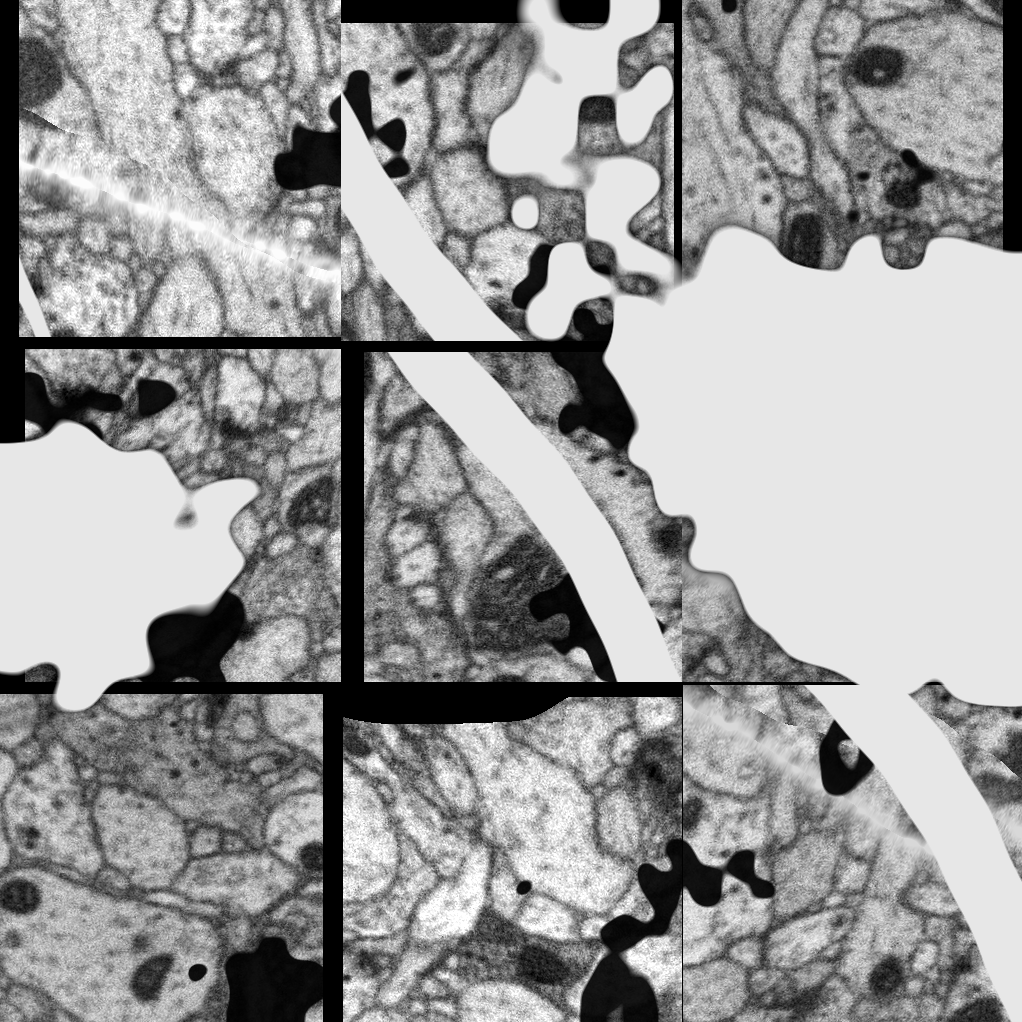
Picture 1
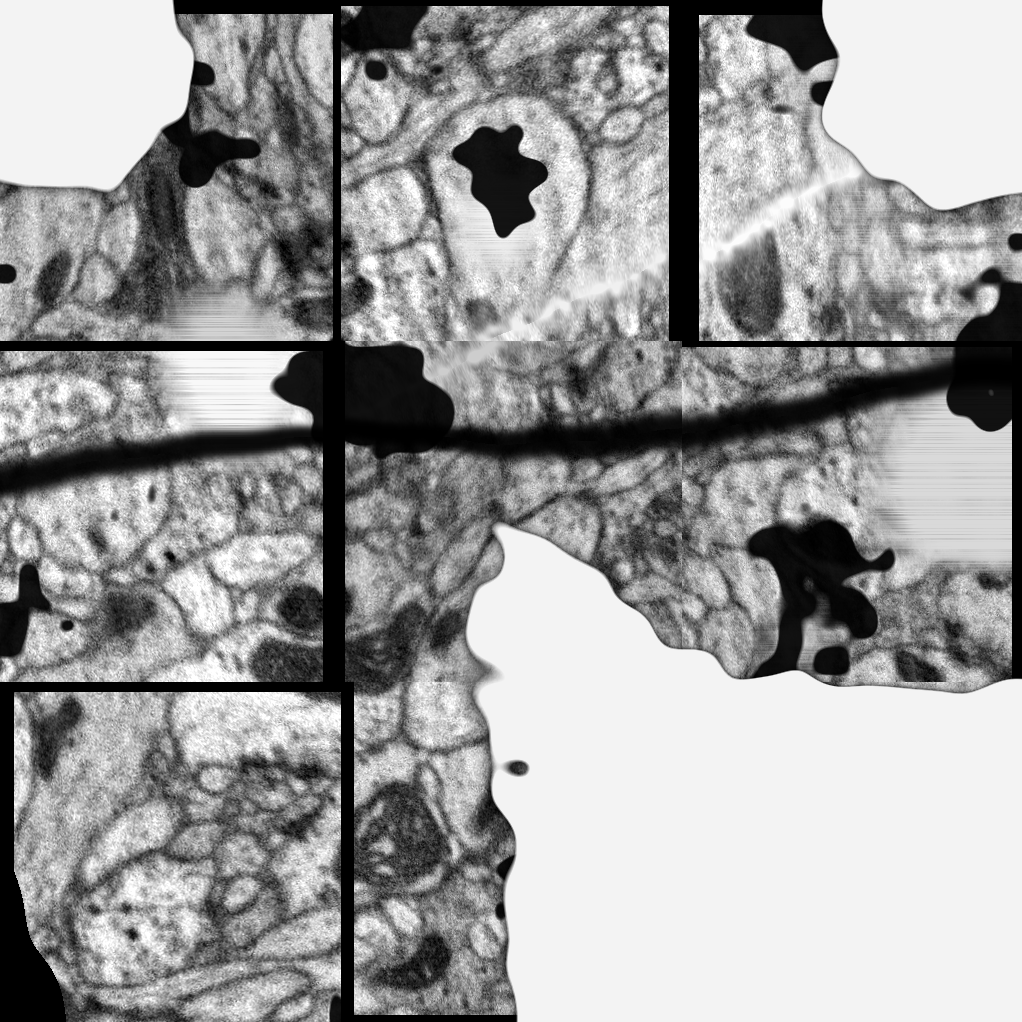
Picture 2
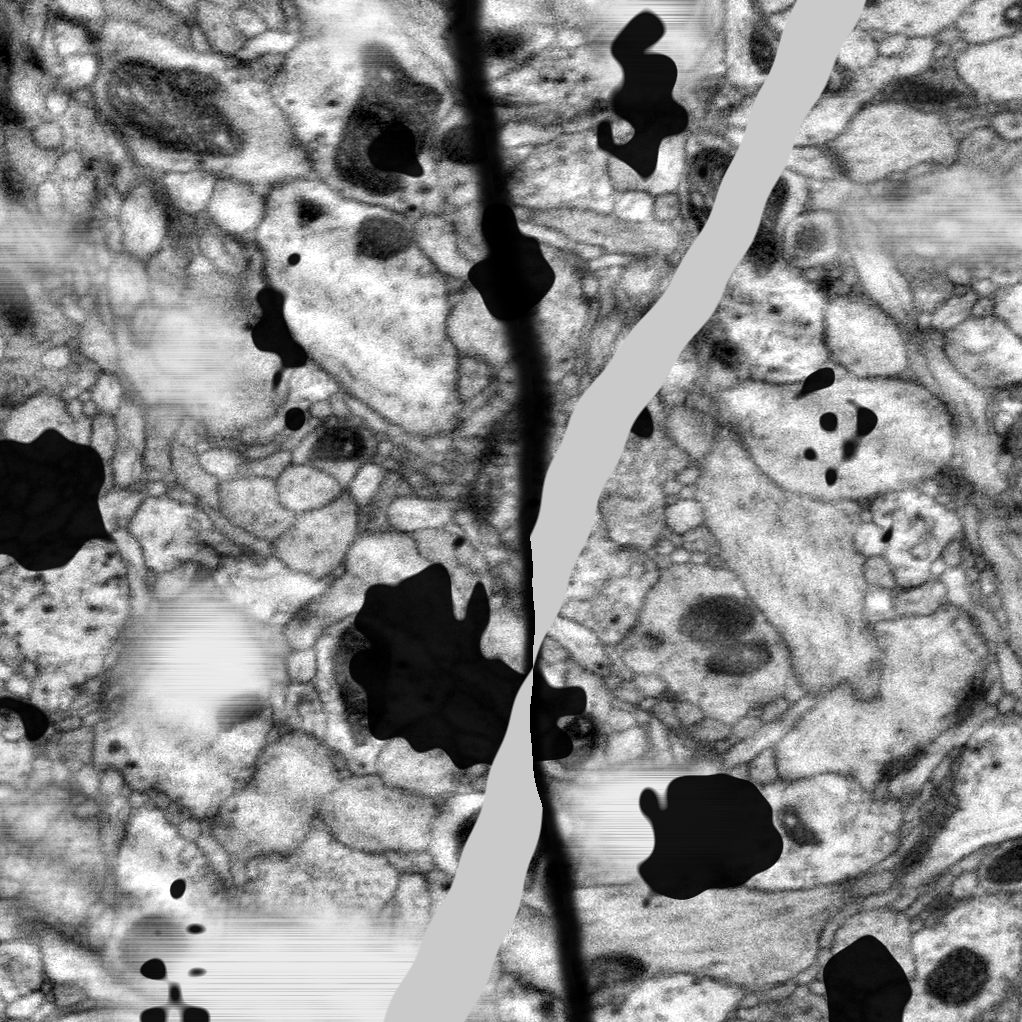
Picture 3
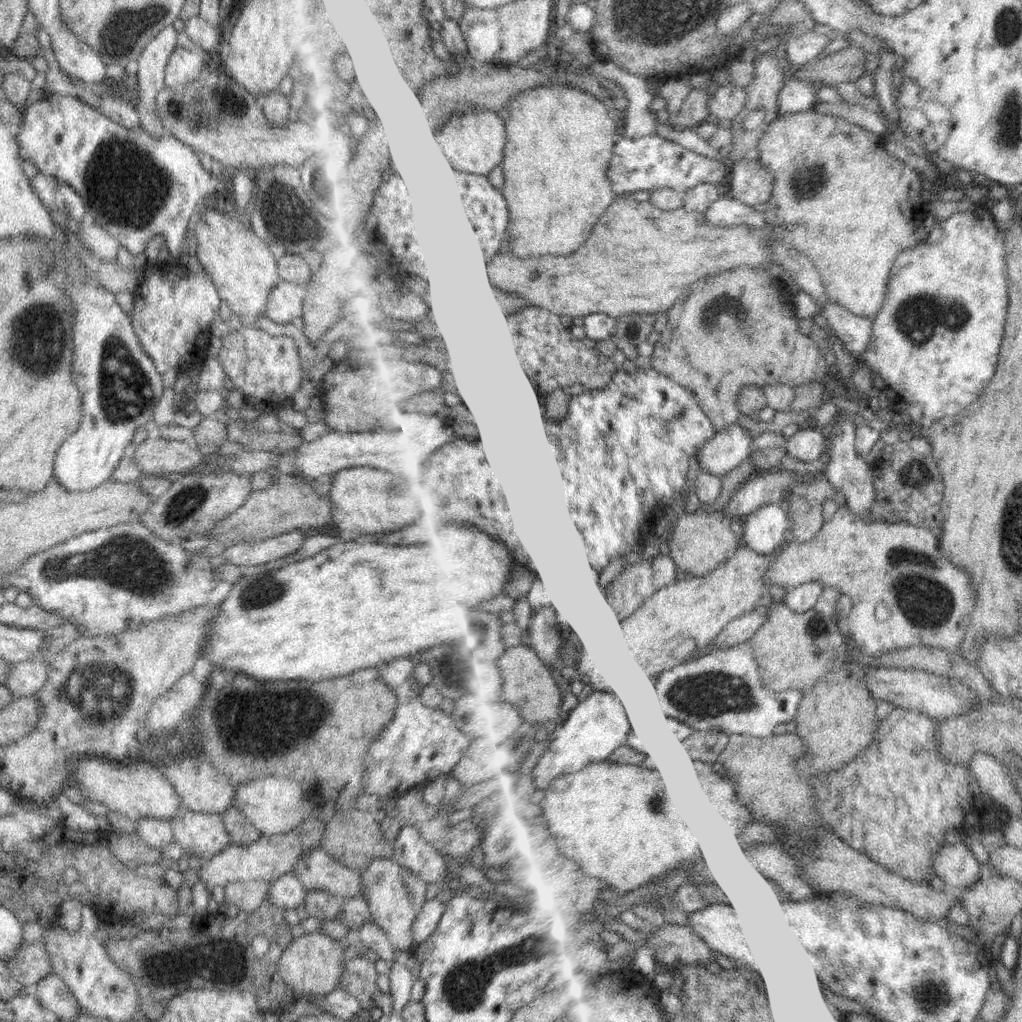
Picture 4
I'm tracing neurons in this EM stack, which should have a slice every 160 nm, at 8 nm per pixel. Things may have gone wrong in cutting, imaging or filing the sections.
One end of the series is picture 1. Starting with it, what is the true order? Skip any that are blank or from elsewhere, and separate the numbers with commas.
1, 2, 3, 4

